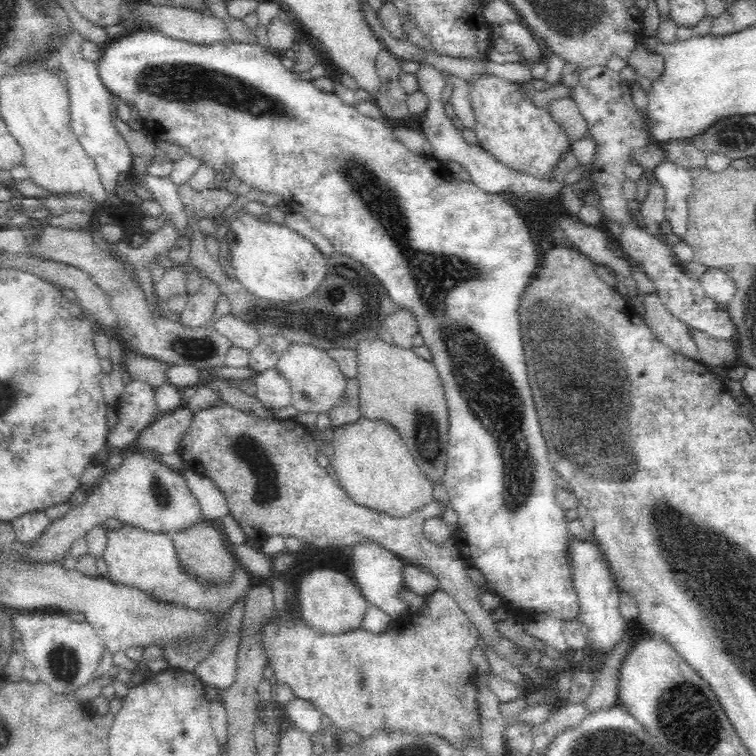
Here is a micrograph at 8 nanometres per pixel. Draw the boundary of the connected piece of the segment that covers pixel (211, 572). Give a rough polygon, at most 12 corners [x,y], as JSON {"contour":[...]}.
{"contour":[[203,517],[171,533],[178,556],[202,577],[226,579],[236,560]]}

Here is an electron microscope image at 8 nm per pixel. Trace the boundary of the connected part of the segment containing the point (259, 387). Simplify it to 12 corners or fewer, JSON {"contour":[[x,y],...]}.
{"contour":[[273,368],[258,373],[254,388],[267,410],[291,406],[290,388]]}

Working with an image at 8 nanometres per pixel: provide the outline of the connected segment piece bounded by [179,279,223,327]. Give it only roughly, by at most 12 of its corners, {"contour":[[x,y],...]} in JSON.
{"contour":[[204,279],[189,294],[180,321],[202,327],[215,313],[223,292]]}

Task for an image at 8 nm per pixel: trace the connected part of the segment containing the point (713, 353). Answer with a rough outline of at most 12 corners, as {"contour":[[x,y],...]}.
{"contour":[[691,332],[710,369],[742,364],[732,340]]}

